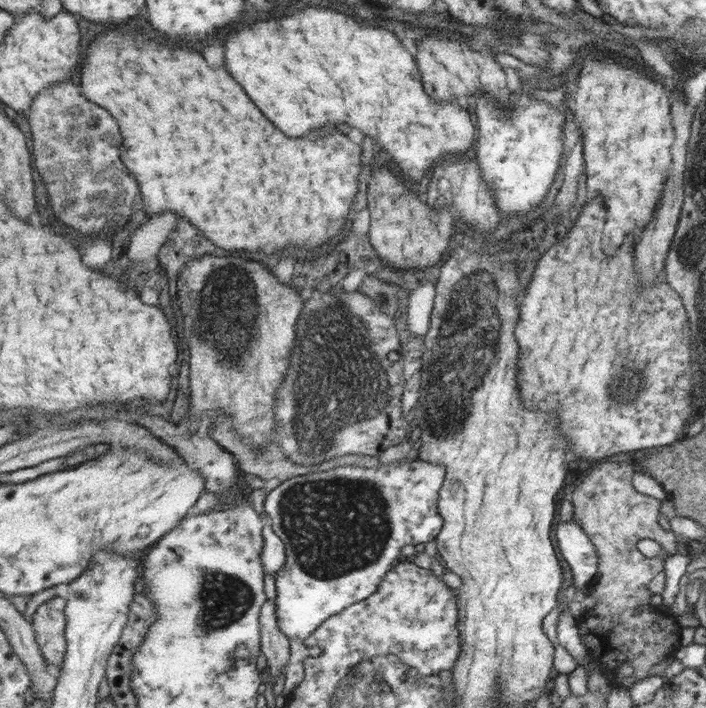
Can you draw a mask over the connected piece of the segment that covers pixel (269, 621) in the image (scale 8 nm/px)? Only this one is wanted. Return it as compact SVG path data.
M269 600L262 606L261 630L262 630L262 653L267 658L270 680L278 678L285 670L285 666L291 655L289 638L280 627L280 617L276 613L275 600Z

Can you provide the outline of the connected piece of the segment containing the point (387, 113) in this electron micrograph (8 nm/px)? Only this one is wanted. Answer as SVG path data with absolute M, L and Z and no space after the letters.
M312 6L312 8L304 8L300 12L294 12L294 14L286 14L286 16L270 18L270 20L260 20L260 22L239 28L230 27L228 34L226 34L226 40L224 40L224 58L226 58L226 68L230 70L230 74L234 74L234 78L238 78L238 82L242 82L242 86L246 86L246 90L250 90L250 98L254 98L254 102L258 102L258 106L262 106L262 110L266 110L266 114L270 114L270 118L274 118L274 122L278 122L278 128L284 134L302 136L302 134L310 132L312 128L318 128L318 126L328 124L328 122L346 122L350 126L362 130L362 134L368 134L370 138L374 138L392 156L394 163L396 162L400 166L402 176L406 177L407 180L420 182L426 170L432 170L436 164L444 160L444 156L461 158L467 156L466 152L472 148L476 128L472 124L468 109L462 110L462 104L459 100L438 104L428 96L428 92L422 90L420 72L416 68L412 54L400 44L400 40L390 30L380 28L380 26L360 24L358 20L354 20L352 16L346 16L342 12L334 12L334 10L328 10L322 6Z

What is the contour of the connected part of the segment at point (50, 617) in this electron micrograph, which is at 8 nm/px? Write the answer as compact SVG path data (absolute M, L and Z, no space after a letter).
M58 596L46 602L34 617L42 653L47 661L58 668L58 671L66 664L66 655L69 652L68 605L69 601L66 597Z

